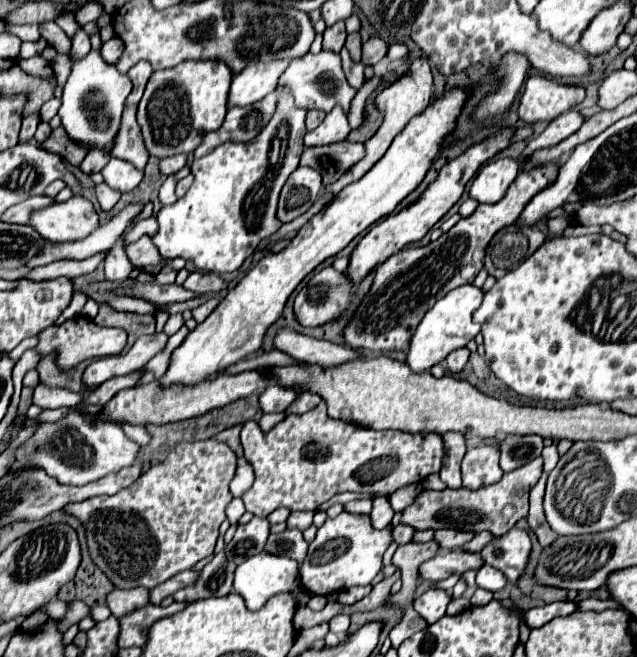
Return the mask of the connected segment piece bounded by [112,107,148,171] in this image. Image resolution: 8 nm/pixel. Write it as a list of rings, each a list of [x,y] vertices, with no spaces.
[[[126,107],[122,115],[122,125],[112,147],[112,155],[130,161],[136,169],[144,169],[148,161],[148,151],[144,147],[141,128],[136,123],[136,107]]]

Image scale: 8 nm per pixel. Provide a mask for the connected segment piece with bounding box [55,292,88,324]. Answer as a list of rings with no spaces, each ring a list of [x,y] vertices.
[[[75,292],[72,296],[69,306],[63,311],[62,315],[60,315],[60,317],[56,320],[55,324],[63,323],[76,315],[80,315],[87,300],[88,297],[85,294]]]

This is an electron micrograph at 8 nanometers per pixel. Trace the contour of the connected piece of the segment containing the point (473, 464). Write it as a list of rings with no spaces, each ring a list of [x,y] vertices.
[[[496,443],[480,445],[466,451],[462,461],[462,485],[468,489],[480,489],[500,481],[504,471],[500,471],[500,449]]]

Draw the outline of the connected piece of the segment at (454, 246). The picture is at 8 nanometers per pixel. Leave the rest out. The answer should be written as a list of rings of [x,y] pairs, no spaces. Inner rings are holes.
[[[546,163],[532,171],[518,173],[500,203],[480,203],[474,211],[476,215],[460,219],[448,233],[442,233],[436,241],[428,243],[426,247],[402,249],[400,253],[384,261],[374,271],[370,291],[364,295],[350,323],[342,331],[344,343],[352,349],[408,351],[408,343],[424,313],[448,291],[474,281],[478,271],[484,267],[484,251],[494,233],[506,225],[512,225],[524,205],[556,179],[556,173],[558,163]]]

